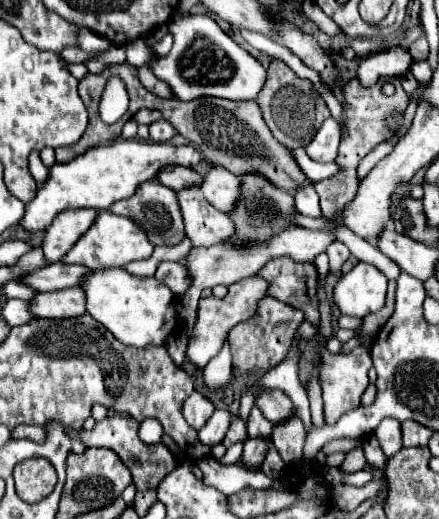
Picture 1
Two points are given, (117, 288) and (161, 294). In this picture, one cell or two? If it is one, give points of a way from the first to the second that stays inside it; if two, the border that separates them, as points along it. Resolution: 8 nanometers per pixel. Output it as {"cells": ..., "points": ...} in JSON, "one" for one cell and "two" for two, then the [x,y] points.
{"cells":"one","points":[[139,292]]}

